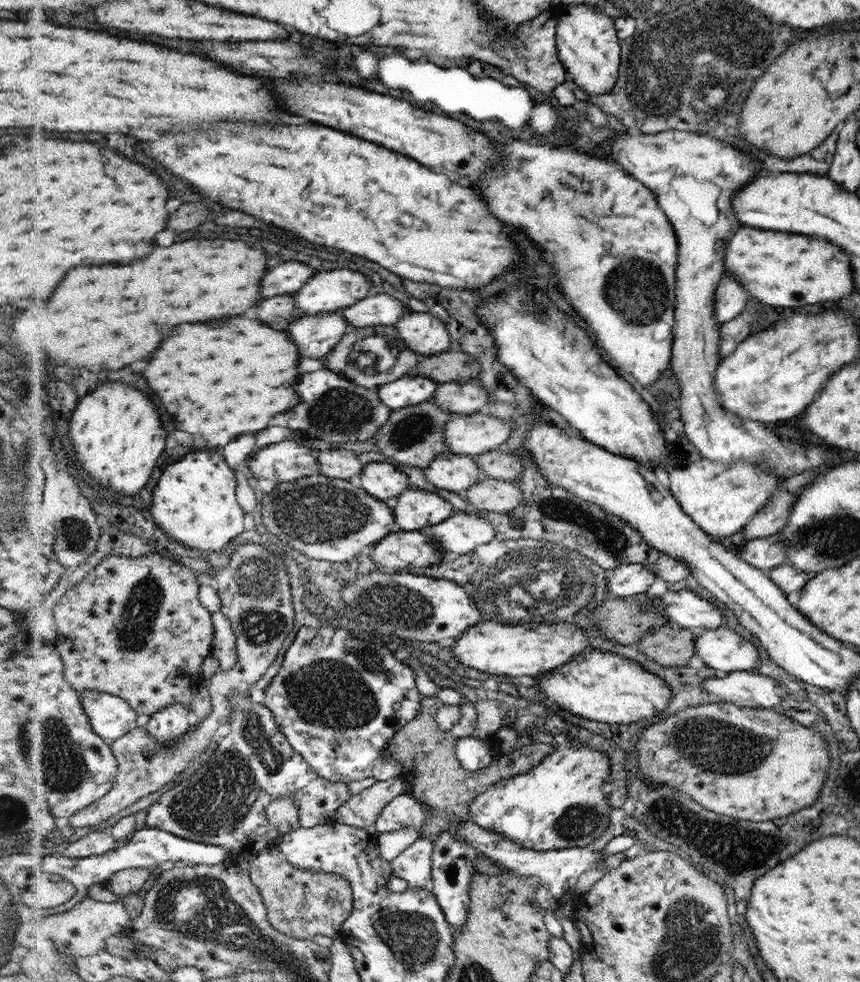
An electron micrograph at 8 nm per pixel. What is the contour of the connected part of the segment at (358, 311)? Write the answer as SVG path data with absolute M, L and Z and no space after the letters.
M384 293L368 295L341 312L347 318L350 328L366 328L378 325L394 326L412 310L408 310L400 300L394 300Z

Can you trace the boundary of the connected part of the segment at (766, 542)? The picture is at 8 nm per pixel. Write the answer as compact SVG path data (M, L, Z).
M772 535L738 545L736 550L739 557L752 566L769 572L785 562L787 546L776 535Z

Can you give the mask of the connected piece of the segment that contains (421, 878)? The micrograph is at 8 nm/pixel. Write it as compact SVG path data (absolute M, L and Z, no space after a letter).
M421 836L412 846L408 846L403 853L392 860L395 876L405 880L410 887L430 888L433 853L433 838Z

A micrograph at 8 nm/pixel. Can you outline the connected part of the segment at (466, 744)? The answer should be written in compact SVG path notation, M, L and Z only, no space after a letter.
M478 737L458 739L456 748L458 760L466 770L485 772L492 759L498 757L498 749L494 742L478 740Z

